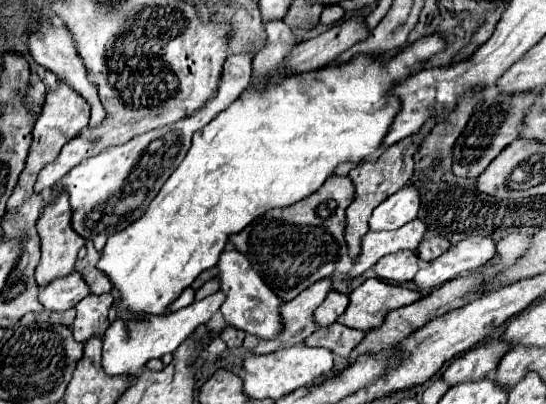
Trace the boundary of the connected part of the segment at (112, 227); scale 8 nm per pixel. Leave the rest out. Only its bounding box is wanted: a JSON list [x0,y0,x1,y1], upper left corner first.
[47,55,251,251]

